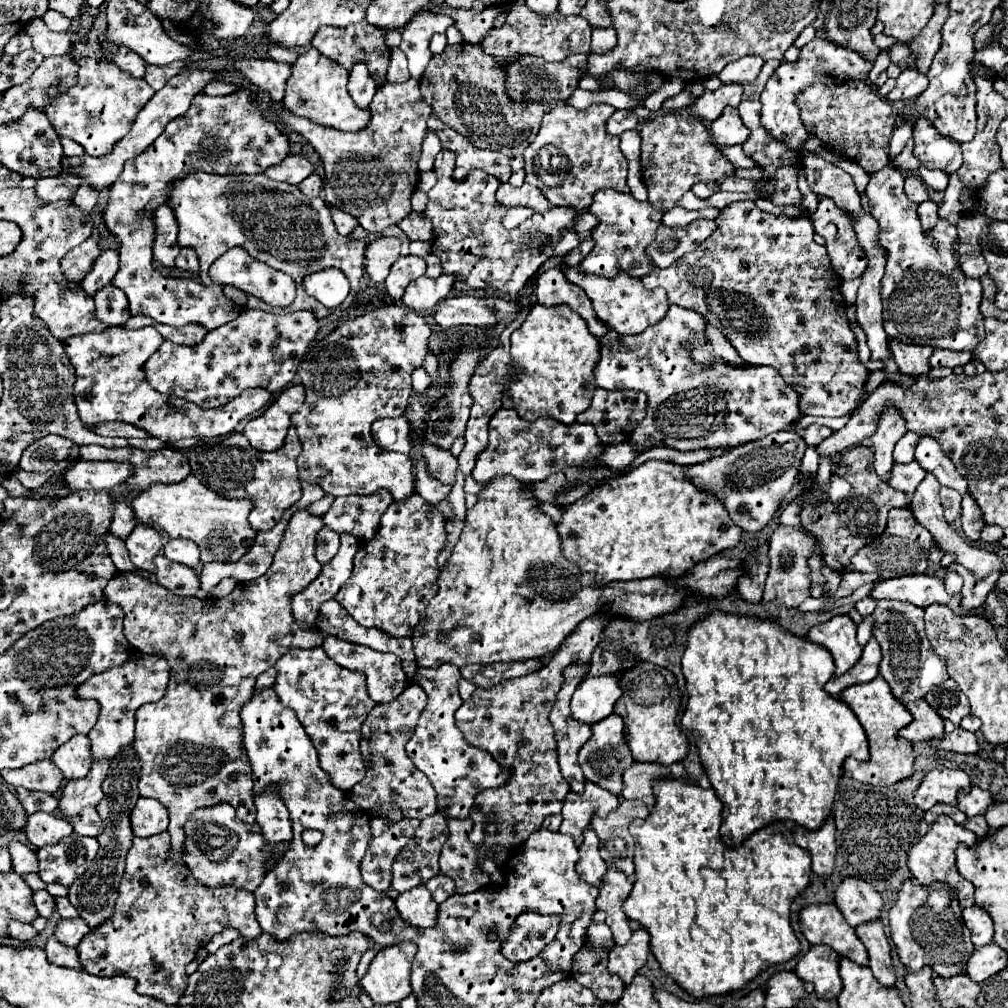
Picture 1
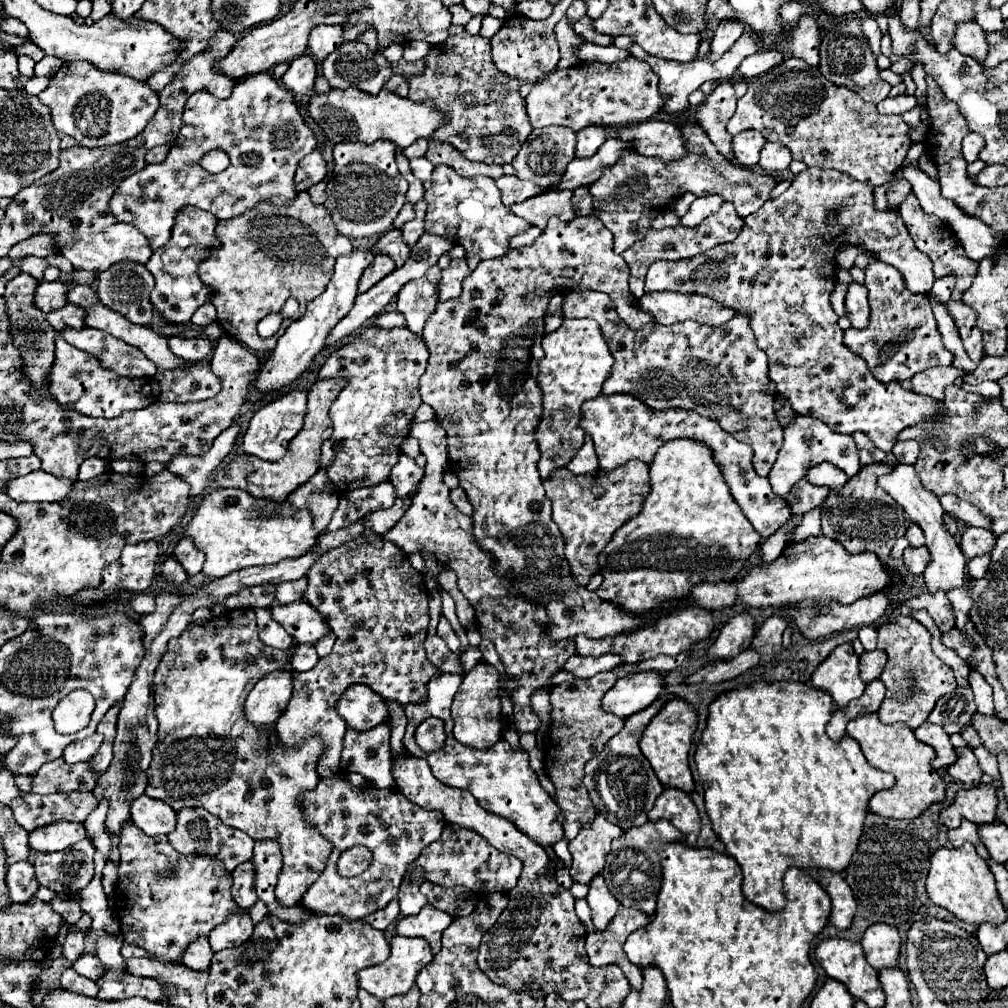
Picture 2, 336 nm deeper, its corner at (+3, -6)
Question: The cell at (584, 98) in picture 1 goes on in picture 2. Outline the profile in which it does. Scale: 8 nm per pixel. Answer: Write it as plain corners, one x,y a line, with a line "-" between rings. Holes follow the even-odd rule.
450,26
448,40
444,44
432,46
432,52
428,52
426,56
426,70
420,76
410,76
408,84
410,84
408,98
412,102
430,102
448,118
448,122
442,124
432,134
432,140
452,144
472,162
508,164
514,160
516,152
532,132
532,126
524,108
524,98
518,92
520,82
496,70
488,48
488,38
472,36
462,26

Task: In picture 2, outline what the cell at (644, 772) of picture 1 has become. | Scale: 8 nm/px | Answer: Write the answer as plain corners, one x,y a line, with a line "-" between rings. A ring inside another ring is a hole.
666,788
654,802
654,808
648,812
650,820
666,818
672,822
684,836
700,832
700,816
690,800
690,796
676,788

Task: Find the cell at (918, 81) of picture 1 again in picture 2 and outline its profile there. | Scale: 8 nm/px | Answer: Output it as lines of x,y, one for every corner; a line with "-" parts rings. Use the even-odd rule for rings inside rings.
902,94
902,96
894,96
894,98
884,98
878,104
878,112
880,114
904,114
906,110
912,110
916,106
916,98

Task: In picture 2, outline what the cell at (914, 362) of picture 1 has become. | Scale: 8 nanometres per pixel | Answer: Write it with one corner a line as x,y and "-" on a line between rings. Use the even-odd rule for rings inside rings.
932,366
926,368
922,372
918,372
916,376
912,376
912,390
924,396
930,396
934,400
942,400
944,398
944,388
950,386
956,378
962,376
962,370
954,368
954,366

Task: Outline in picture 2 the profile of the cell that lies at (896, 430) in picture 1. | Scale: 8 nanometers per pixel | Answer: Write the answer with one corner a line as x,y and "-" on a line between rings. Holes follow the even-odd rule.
894,464
892,466
892,472
878,478
878,486
884,488
902,508
904,512
910,516
910,520
914,524
918,524
926,536
926,548
930,550
930,564
924,572
924,582
928,586
930,592
936,592
936,588
940,590
948,590
948,588
956,588
964,582
964,570
966,570
966,556
964,552
960,552
960,546
956,542
954,536
950,536
942,524
942,506
938,502
938,498
926,490
920,480
918,480
918,474
916,474
916,468
914,466
906,466
906,464

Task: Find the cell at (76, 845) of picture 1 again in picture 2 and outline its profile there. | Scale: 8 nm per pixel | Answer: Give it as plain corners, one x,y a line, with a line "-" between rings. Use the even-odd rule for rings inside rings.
82,840
62,852
40,852
34,860
36,878
56,894
72,896
92,880
94,852
96,848
90,840

